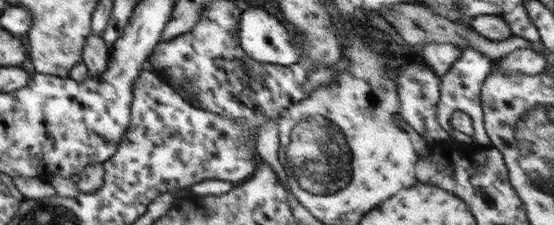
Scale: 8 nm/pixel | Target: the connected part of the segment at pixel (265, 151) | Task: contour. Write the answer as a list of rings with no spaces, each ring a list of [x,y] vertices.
[[[276,121],[262,124],[257,131],[257,151],[261,159],[274,168],[275,173],[280,177],[280,182],[288,185],[285,165],[279,160],[279,146],[279,129]]]

